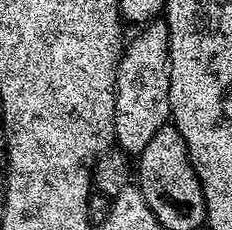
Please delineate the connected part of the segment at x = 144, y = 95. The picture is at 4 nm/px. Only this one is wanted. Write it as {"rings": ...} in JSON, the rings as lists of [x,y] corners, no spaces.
{"rings":[[[152,20],[142,27],[143,30],[135,39],[128,41],[123,48],[123,55],[119,58],[119,71],[115,77],[115,140],[114,145],[128,156],[138,156],[153,140],[153,132],[168,125],[171,117],[169,104],[169,28],[166,21]]]}

